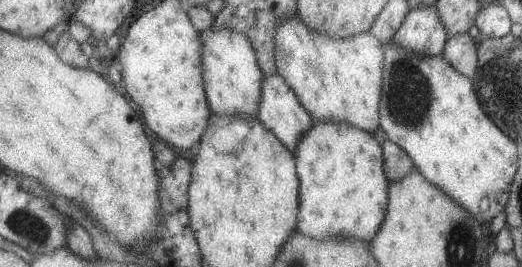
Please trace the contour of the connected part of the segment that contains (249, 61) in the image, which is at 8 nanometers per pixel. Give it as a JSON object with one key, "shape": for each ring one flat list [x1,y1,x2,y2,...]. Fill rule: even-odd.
{"shape":[[222,27,208,28,201,33,202,69,206,97,210,109,216,115,258,115,262,93,263,71,256,51,246,35]]}

